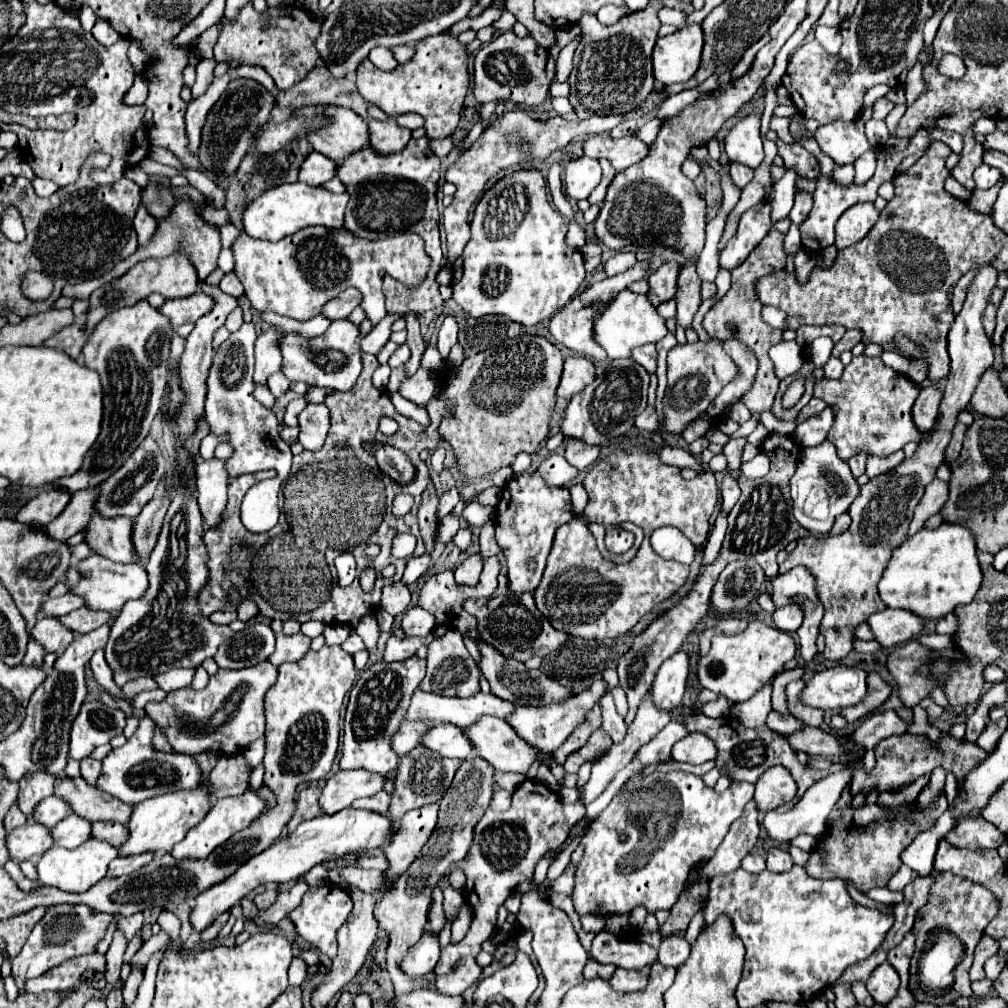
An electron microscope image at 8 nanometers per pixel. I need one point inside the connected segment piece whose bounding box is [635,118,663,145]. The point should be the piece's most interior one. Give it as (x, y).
(647, 133)

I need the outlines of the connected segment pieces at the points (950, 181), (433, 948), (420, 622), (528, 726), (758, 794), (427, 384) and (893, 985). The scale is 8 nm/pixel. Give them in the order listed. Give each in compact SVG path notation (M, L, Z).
M951 175L945 180L944 188L946 188L946 192L948 192L952 198L958 198L958 200L962 200L962 202L968 200L968 198L971 198L972 196L972 192L966 190L966 188L954 180Z
M424 932L422 938L410 948L408 956L400 962L400 968L410 976L430 974L440 958L440 942L438 934Z
M416 606L404 612L402 628L408 636L428 636L436 630L436 618L430 612Z
M594 680L594 684L588 688L588 692L580 692L576 696L570 696L562 702L552 702L546 706L520 706L516 708L516 712L508 718L510 726L516 728L516 732L534 748L538 748L540 752L552 752L558 746L562 746L562 742L576 730L576 726L580 726L586 720L586 714L594 708L594 704L602 698L602 694L608 692L608 684L604 680Z
M782 766L766 770L762 778L756 782L754 800L760 812L776 810L780 804L790 802L794 796L796 796L796 782L792 780L790 772L786 772Z
M420 366L414 376L406 378L406 382L402 382L402 386L398 388L398 392L400 392L406 400L410 400L410 402L414 402L414 404L418 404L418 406L426 406L426 404L430 402L430 398L434 398L436 388L438 388L438 384L436 384L432 372L424 370L424 368Z
M888 962L880 964L870 974L870 978L866 982L866 988L868 988L870 996L878 1004L888 1004L896 996L898 986L900 986L900 976L898 976L898 972Z

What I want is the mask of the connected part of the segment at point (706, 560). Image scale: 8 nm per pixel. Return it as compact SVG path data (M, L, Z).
M720 512L716 516L716 522L714 522L714 528L708 536L708 542L704 546L704 558L702 558L702 564L710 564L716 556L718 556L718 550L720 550L720 544L724 540L724 534L726 534L726 518L728 514L726 512Z

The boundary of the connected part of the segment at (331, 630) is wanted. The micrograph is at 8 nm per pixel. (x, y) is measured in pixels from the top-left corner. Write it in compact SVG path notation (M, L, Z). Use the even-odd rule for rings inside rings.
M328 624L324 628L322 636L324 636L326 646L338 646L350 636L350 628L348 626L340 626L340 624Z

